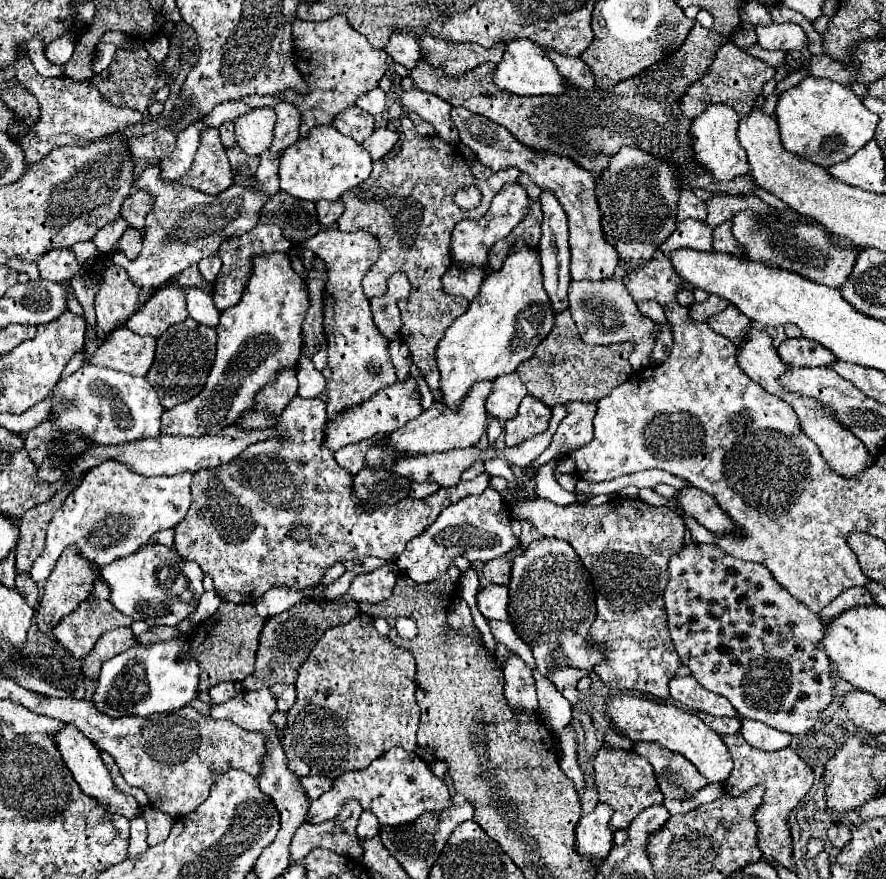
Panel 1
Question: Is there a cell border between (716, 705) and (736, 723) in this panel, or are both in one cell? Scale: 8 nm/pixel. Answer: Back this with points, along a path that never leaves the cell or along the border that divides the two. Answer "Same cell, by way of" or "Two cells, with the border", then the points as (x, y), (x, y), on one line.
Two cells, with the border (708, 714), (712, 714), (712, 716), (717, 716), (720, 718), (732, 717), (737, 715)

